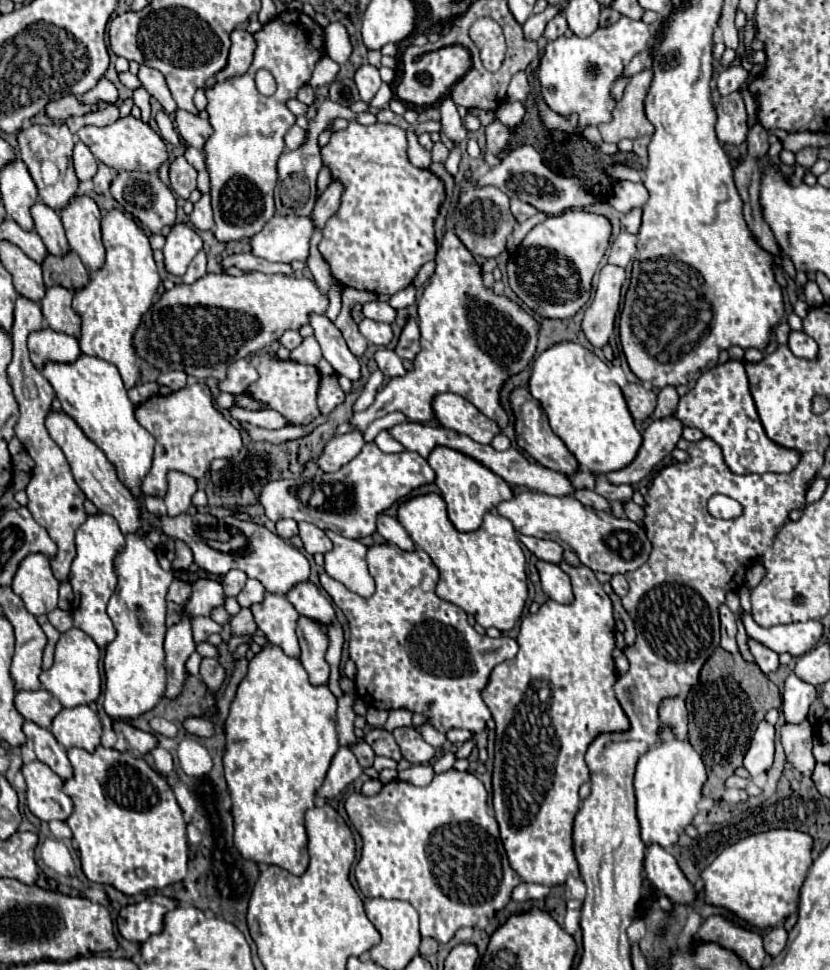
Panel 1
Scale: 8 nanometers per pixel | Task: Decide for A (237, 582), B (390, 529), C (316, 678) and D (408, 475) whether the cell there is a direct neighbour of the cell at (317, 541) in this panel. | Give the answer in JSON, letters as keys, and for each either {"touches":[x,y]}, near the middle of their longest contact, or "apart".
{"A":"apart","B":"apart","C":"apart","D":{"touches":[312,524]}}

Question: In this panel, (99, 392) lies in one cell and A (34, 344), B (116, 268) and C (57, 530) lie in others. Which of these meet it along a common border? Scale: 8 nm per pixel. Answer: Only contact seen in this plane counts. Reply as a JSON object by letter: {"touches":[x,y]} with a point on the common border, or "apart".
{"A":{"touches":[61,363]},"B":{"touches":[109,363]},"C":{"touches":[49,383]}}

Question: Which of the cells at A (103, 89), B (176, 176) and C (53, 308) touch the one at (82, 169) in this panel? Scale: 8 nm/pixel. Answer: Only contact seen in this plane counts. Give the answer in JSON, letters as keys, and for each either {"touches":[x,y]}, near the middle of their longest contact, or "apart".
{"A":"apart","B":"apart","C":"apart"}

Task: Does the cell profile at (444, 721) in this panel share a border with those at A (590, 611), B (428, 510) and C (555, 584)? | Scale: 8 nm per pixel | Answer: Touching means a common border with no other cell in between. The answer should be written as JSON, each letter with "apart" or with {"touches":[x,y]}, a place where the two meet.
{"A":{"touches":[489,678]},"B":{"touches":[438,581]},"C":"apart"}

